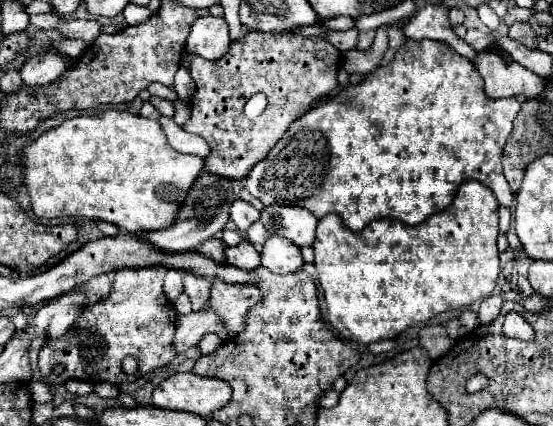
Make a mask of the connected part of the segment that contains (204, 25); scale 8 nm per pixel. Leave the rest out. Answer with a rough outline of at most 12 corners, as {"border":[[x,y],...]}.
{"border":[[198,18],[186,50],[218,60],[228,52],[230,36],[224,18]]}

